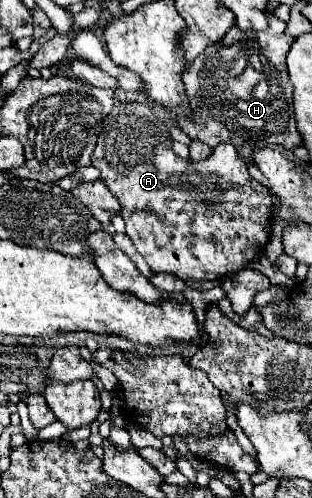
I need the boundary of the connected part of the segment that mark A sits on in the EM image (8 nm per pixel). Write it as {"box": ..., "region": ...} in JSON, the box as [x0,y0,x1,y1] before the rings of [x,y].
{"box":[92,103,270,279],"region":[[[118,103],[112,107],[110,115],[106,117],[104,121],[104,129],[102,133],[98,135],[98,143],[96,143],[96,149],[92,153],[92,165],[100,169],[100,179],[104,181],[104,185],[110,189],[110,193],[120,201],[120,215],[122,219],[126,221],[126,235],[132,239],[134,247],[138,249],[138,253],[146,259],[148,267],[154,271],[154,273],[170,273],[170,275],[176,275],[178,279],[216,279],[218,275],[224,275],[232,269],[242,269],[244,265],[248,265],[252,259],[256,259],[256,253],[260,253],[260,249],[266,247],[268,243],[268,235],[270,235],[270,221],[268,221],[268,213],[270,213],[270,193],[266,187],[262,187],[258,181],[250,179],[244,187],[240,185],[230,185],[226,183],[224,179],[220,179],[218,175],[204,175],[204,173],[198,173],[196,167],[190,163],[190,161],[184,161],[180,159],[174,151],[172,151],[172,139],[170,139],[170,133],[168,133],[168,127],[164,125],[164,121],[160,121],[156,117],[156,113],[142,105],[142,103]]]}

